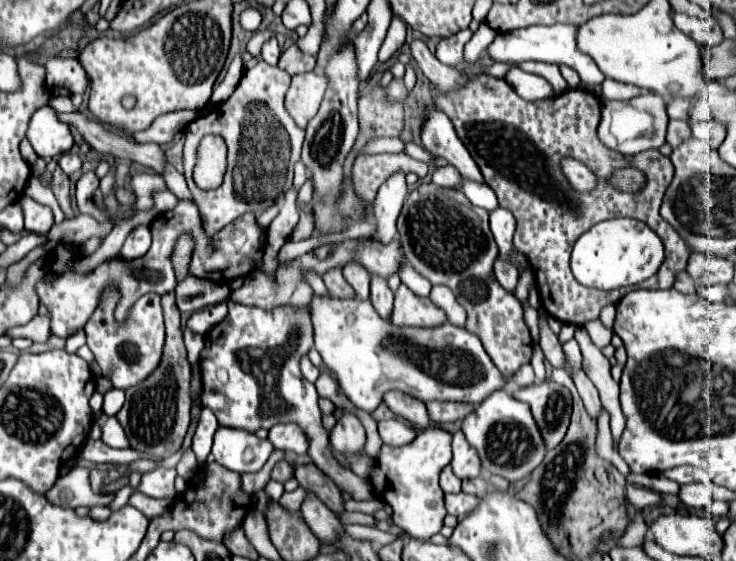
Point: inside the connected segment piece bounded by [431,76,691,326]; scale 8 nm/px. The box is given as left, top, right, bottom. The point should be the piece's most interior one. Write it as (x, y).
(517, 144)

